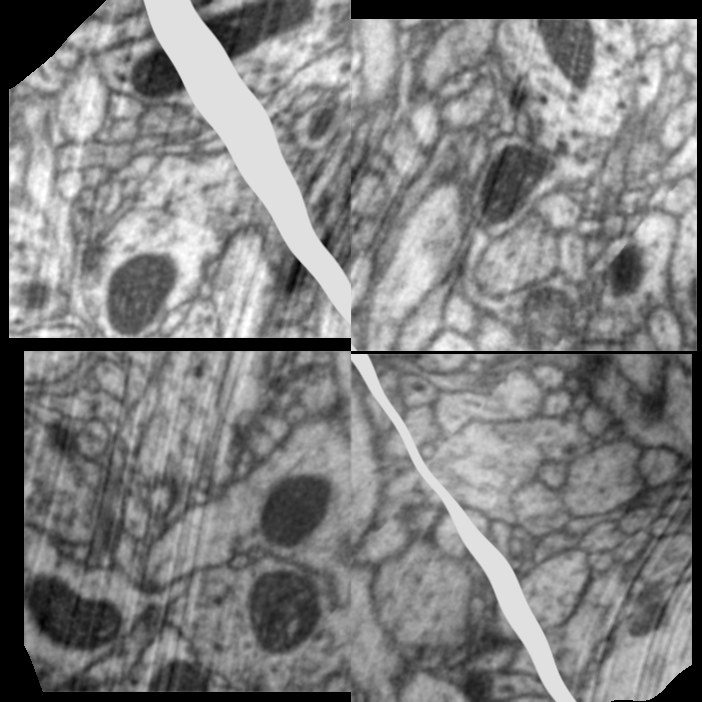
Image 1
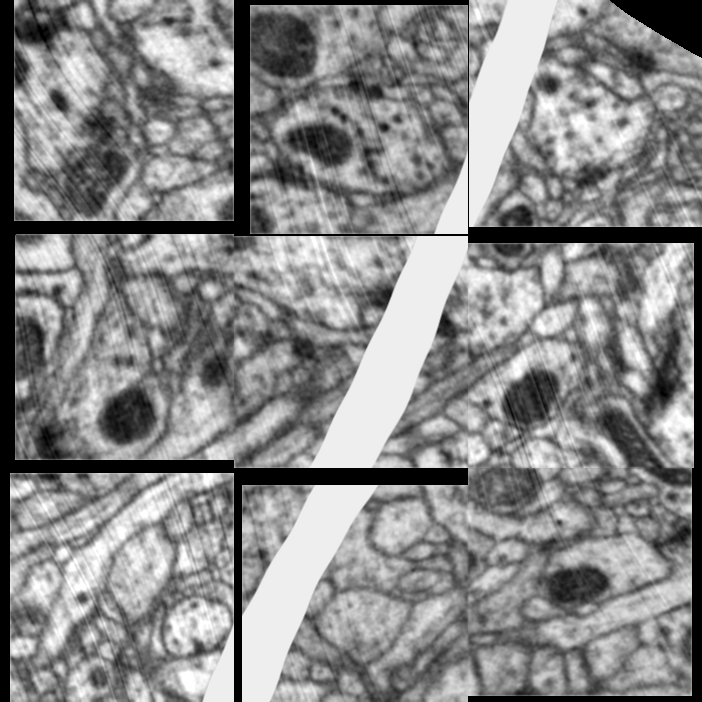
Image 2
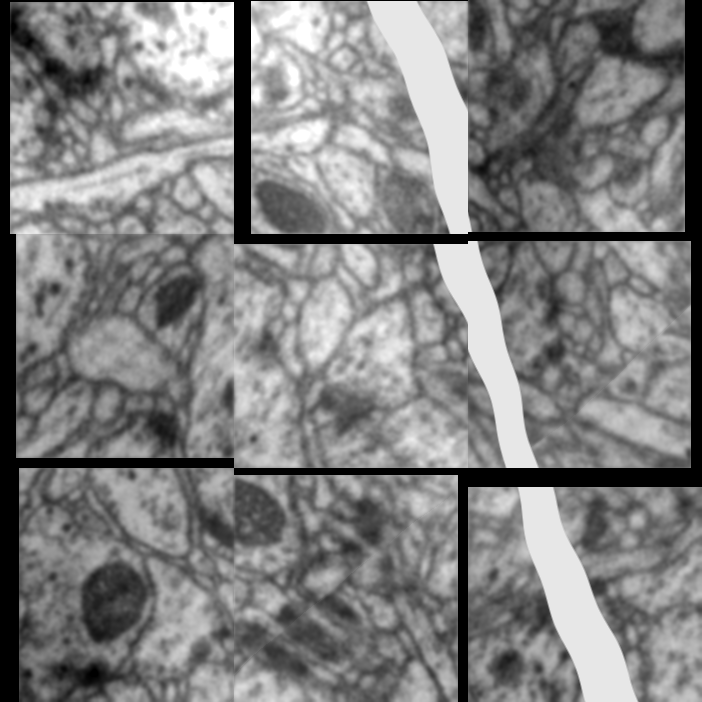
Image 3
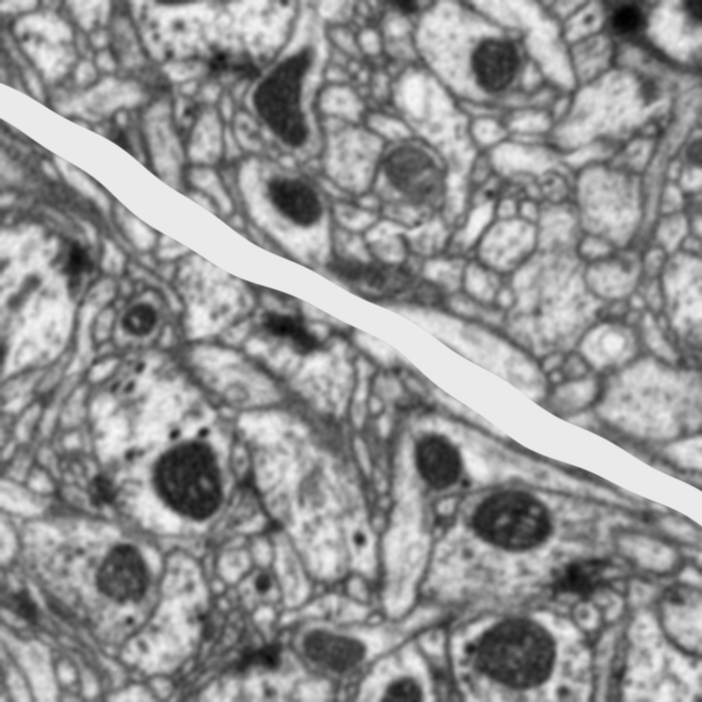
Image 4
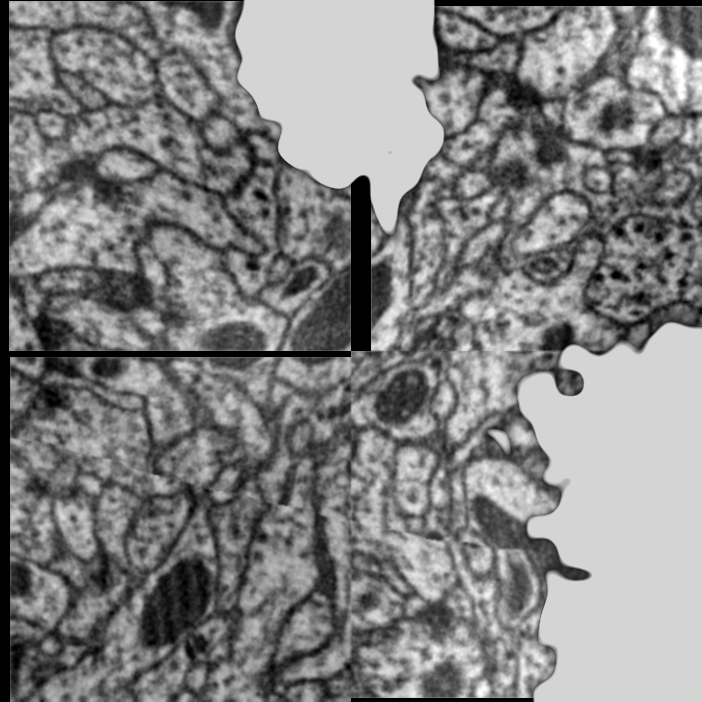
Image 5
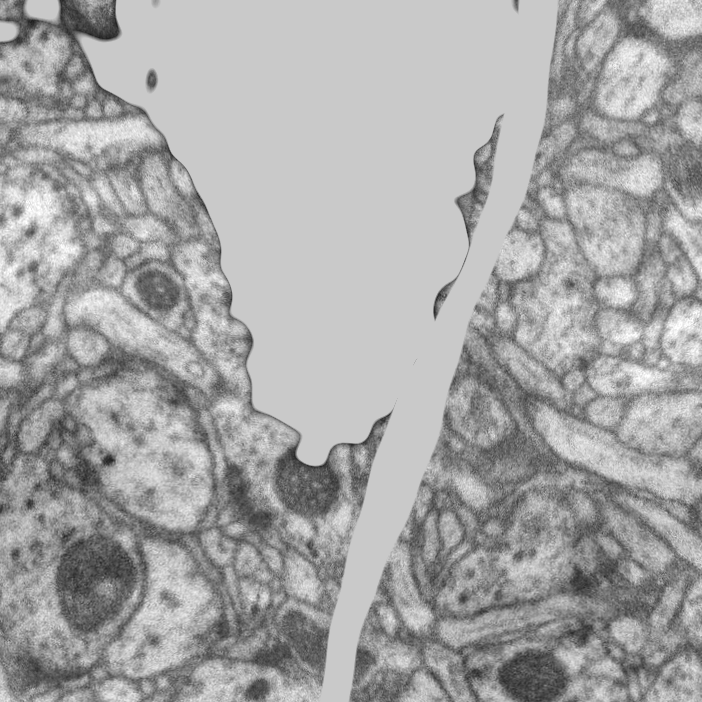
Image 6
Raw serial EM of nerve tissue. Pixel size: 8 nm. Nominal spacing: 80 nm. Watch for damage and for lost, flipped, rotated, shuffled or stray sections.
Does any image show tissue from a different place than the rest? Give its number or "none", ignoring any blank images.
5

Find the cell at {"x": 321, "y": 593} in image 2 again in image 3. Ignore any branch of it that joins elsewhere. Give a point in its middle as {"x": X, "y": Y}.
{"x": 570, "y": 287}

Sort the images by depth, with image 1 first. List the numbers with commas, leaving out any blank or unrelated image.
1, 4, 2, 6, 3

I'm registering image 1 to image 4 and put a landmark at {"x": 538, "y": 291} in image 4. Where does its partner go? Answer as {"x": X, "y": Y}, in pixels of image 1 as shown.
{"x": 479, "y": 448}

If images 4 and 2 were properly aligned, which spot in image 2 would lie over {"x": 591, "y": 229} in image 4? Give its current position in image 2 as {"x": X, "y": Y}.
{"x": 342, "y": 595}

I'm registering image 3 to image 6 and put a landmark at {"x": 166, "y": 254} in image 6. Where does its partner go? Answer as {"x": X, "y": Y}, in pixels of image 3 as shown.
{"x": 180, "y": 254}

